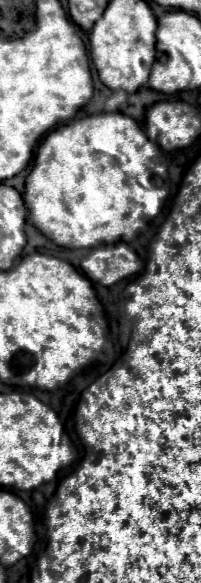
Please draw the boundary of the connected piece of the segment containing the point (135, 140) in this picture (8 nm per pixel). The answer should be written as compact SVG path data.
M120 112L86 115L52 130L38 146L23 193L30 222L46 238L64 248L92 248L98 244L114 244L120 238L128 242L158 216L167 198L166 160L162 160L162 150L148 140L136 120Z

